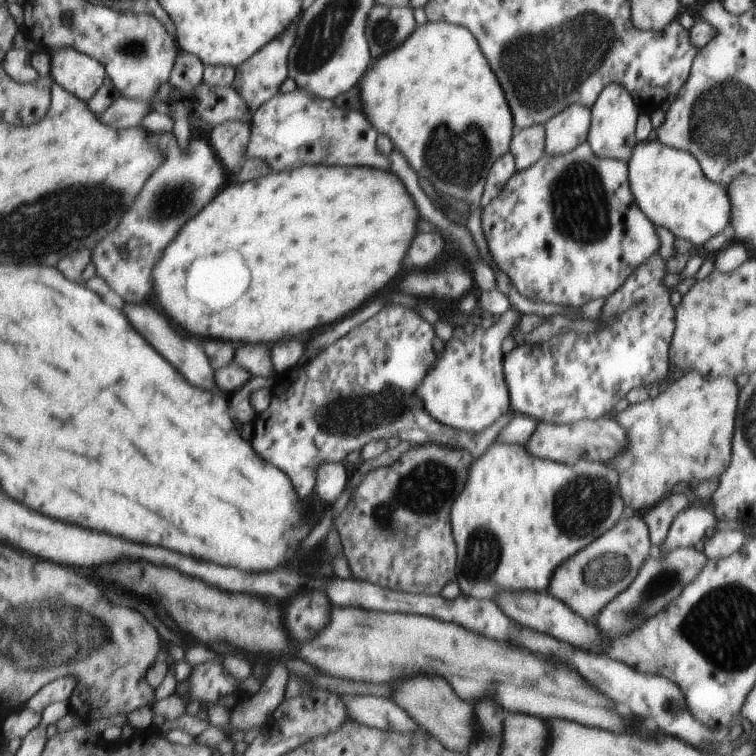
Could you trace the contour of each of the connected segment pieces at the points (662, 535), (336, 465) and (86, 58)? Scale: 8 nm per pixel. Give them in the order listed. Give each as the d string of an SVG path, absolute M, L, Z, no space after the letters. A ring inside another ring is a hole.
M674 494L668 496L668 500L663 499L662 502L640 514L650 526L651 543L655 547L664 544L662 540L666 538L673 517L679 512L686 511L690 506L686 494Z
M326 462L318 470L318 494L324 502L334 504L348 488L348 467L345 462Z
M54 48L51 51L52 75L55 80L62 84L68 92L79 96L82 100L90 102L98 94L98 91L104 86L104 80L107 75L107 65L103 61L80 52L78 48Z

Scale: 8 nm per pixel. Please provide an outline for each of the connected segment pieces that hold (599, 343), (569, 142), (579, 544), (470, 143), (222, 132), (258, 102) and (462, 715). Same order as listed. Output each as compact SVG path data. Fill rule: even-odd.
M656 252L652 255L652 260L648 260L648 264L644 264L644 268L640 268L640 272L632 272L632 280L628 280L628 284L623 284L614 294L610 295L604 301L602 306L602 320L610 320L608 322L608 328L596 332L596 334L588 334L588 332L575 332L569 331L567 333L560 333L554 335L554 340L546 340L546 342L540 342L540 340L527 339L527 342L521 346L516 346L506 356L506 367L504 372L507 373L507 387L511 389L512 404L516 406L516 414L522 413L523 415L530 415L540 422L547 422L548 424L570 424L584 419L599 419L606 417L614 413L615 405L626 398L626 394L634 388L640 388L640 386L648 386L652 384L654 380L660 380L666 376L668 372L668 344L670 344L670 338L674 338L675 327L677 322L674 322L674 308L670 306L670 294L668 290L662 286L662 278L664 278L664 266L668 268L668 259L664 259Z
M572 104L545 124L545 152L566 155L587 142L590 130L591 109L584 104Z
M496 439L488 446L488 450L480 458L472 460L472 464L468 468L466 486L464 486L464 490L460 492L460 496L456 498L451 508L451 528L458 544L459 558L456 578L458 578L460 590L466 596L474 596L478 600L494 600L494 596L498 592L504 592L504 590L516 590L516 592L534 590L534 592L542 592L542 590L548 588L554 570L564 560L571 559L572 556L578 554L588 544L594 543L605 532L610 531L612 526L620 520L622 510L624 510L624 500L620 489L620 472L616 472L616 468L612 468L612 464L588 459L581 459L574 465L562 464L542 457L532 456L522 444L504 444L504 442L499 442Z
M428 21L425 24L417 24L416 28L414 28L414 32L404 40L398 48L394 48L392 52L386 52L386 54L382 54L380 58L374 58L376 64L374 64L374 68L372 70L368 70L368 72L364 72L366 76L364 76L364 80L362 80L362 84L358 86L360 92L362 92L362 96L360 96L361 106L364 106L364 114L368 117L368 120L372 120L374 124L372 126L376 126L376 132L380 130L382 134L388 136L392 136L392 144L400 150L400 152L404 152L406 154L406 160L410 160L412 162L412 168L418 172L418 176L423 180L430 180L432 182L432 186L435 188L436 192L449 197L452 201L460 201L466 202L468 206L471 208L470 217L466 221L466 226L468 230L470 230L470 234L472 234L472 238L474 238L474 242L476 242L476 246L478 246L478 252L480 252L481 260L486 263L490 269L493 271L495 280L496 280L496 289L501 291L504 295L508 297L510 300L510 306L513 308L520 308L520 312L522 314L530 314L536 315L537 317L548 317L554 314L564 314L571 318L583 318L588 316L587 312L581 312L579 309L570 310L567 309L566 306L561 306L560 304L554 304L554 302L540 302L533 301L531 298L528 298L518 292L516 290L516 286L512 284L510 278L508 278L507 274L504 274L499 267L492 261L492 256L489 255L489 250L484 238L484 234L482 234L481 227L481 208L480 200L483 194L484 186L486 184L486 178L488 176L488 172L491 170L492 166L496 160L500 159L502 156L506 155L508 152L508 148L511 148L512 142L512 132L514 132L514 120L512 120L512 112L510 112L510 106L508 106L508 102L506 102L506 96L504 96L504 92L502 92L502 86L500 86L500 82L498 82L498 78L496 78L496 74L494 74L494 70L490 68L490 64L488 64L488 60L486 60L486 56L482 54L482 50L480 50L480 46L478 46L478 42L476 42L476 38L470 34L470 30L466 30L463 26L458 24L449 23L448 21Z
M230 120L213 126L209 136L210 142L224 167L234 174L247 159L253 131L252 120Z
M300 19L288 29L288 32L280 38L274 40L274 44L264 47L262 51L257 52L247 63L242 67L237 67L237 79L235 87L238 92L242 93L242 98L248 102L248 106L252 108L252 112L256 114L266 102L276 98L281 91L282 84L291 77L291 54L295 50L295 44L299 40L296 30L298 30Z
M416 676L416 678L410 678L406 682L400 682L396 686L394 700L396 700L398 706L402 706L406 710L408 716L418 720L418 724L422 728L426 728L425 731L436 737L440 744L451 749L456 748L456 752L468 750L472 746L474 738L478 736L474 708L470 704L466 704L464 700L460 700L444 678Z

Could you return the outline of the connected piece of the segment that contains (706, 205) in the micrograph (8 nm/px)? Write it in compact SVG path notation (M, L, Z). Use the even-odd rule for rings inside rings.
M642 140L640 144L636 144L635 152L627 163L632 164L632 192L636 192L636 200L640 200L640 208L644 208L644 212L648 212L652 220L656 220L657 227L668 229L675 237L690 240L694 252L702 252L703 244L731 224L734 209L730 194L725 186L716 184L704 174L699 161L691 153L662 144L658 140Z

